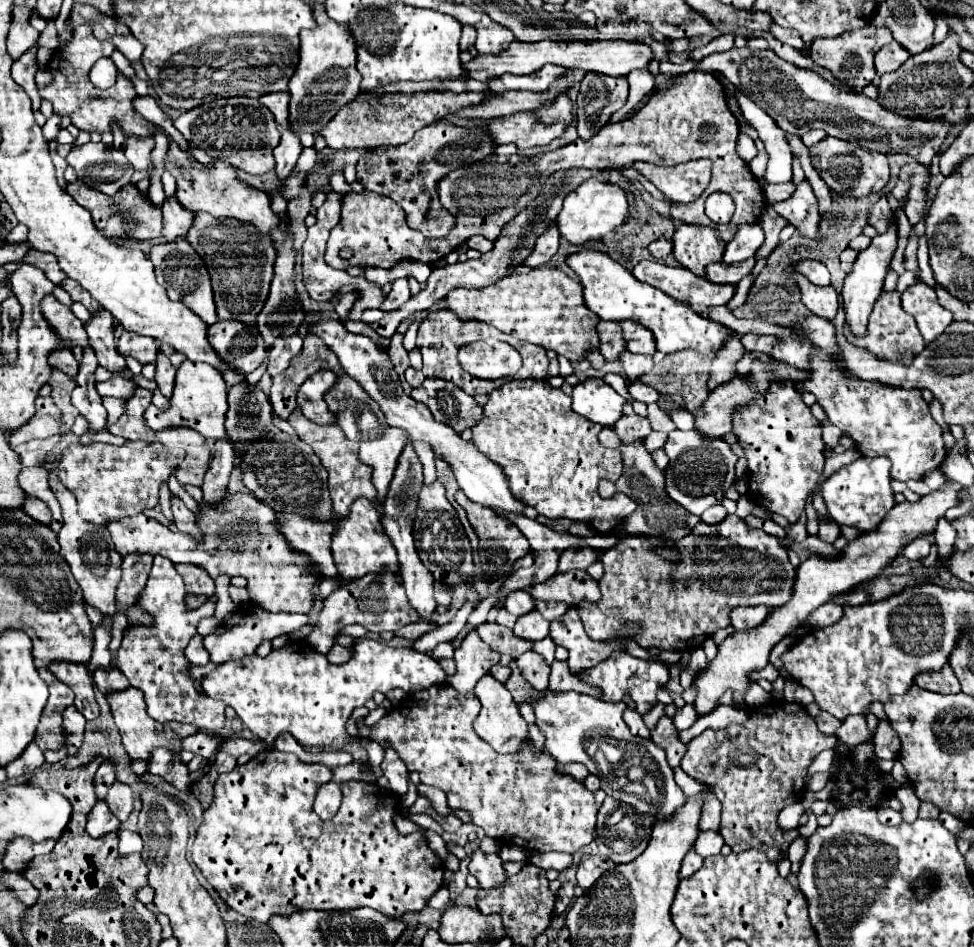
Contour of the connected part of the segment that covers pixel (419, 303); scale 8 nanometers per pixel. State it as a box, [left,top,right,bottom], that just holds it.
[372,199,556,337]

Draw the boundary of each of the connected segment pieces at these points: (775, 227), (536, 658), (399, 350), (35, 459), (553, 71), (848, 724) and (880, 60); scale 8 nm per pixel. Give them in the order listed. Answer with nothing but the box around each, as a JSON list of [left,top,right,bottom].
[[756,207,786,259],[516,651,550,689],[388,335,410,375],[15,435,60,466],[500,65,566,91],[836,717,870,749],[874,41,910,76]]

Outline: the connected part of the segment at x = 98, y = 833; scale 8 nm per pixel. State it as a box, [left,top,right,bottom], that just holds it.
[86,801,120,837]

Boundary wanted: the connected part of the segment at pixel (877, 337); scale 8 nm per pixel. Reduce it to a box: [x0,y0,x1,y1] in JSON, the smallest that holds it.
[846,291,924,363]

